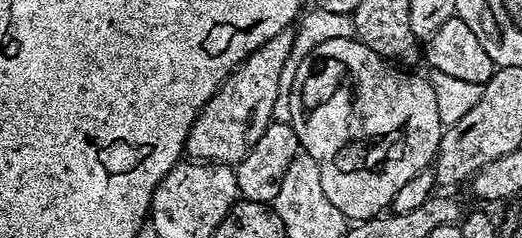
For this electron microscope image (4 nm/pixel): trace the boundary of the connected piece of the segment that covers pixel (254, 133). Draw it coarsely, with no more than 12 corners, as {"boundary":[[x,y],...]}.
{"boundary":[[293,27],[222,79],[187,157],[239,164],[273,121]]}

